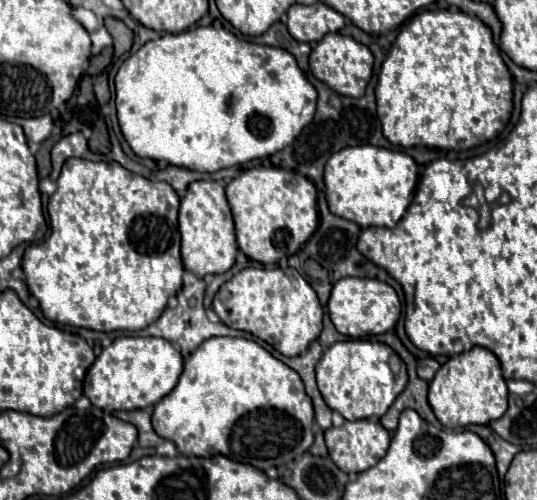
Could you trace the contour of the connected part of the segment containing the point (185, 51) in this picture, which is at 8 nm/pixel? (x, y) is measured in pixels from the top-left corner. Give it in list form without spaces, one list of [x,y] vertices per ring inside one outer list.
[[[215,20],[209,26],[192,26],[180,34],[164,34],[158,40],[146,42],[136,54],[132,54],[124,60],[124,64],[120,66],[120,70],[116,74],[114,86],[116,86],[116,110],[118,110],[120,130],[126,138],[126,142],[130,144],[130,148],[134,150],[134,154],[140,158],[152,158],[156,162],[164,160],[172,166],[180,166],[180,168],[188,168],[188,170],[196,170],[196,172],[216,172],[222,168],[246,164],[250,160],[272,156],[272,154],[280,152],[284,146],[288,146],[296,140],[296,136],[302,132],[302,128],[306,124],[310,124],[310,120],[316,112],[316,98],[318,98],[316,88],[306,80],[304,72],[298,68],[298,64],[290,52],[286,52],[282,48],[260,46],[260,44],[254,44],[248,40],[240,40],[230,30],[226,30],[219,20]]]

